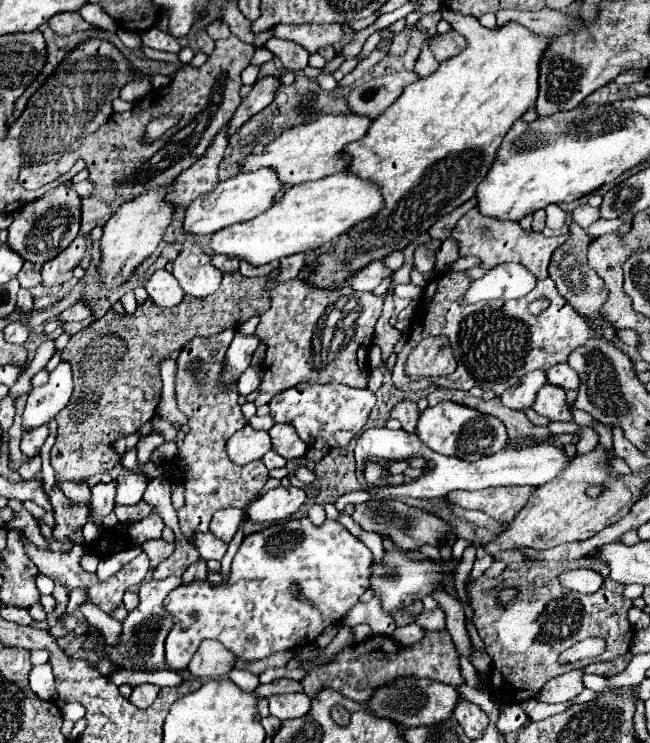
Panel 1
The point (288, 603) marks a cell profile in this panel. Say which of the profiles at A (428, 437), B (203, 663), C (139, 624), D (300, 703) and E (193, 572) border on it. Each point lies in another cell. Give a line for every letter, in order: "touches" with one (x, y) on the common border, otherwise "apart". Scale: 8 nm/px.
A: apart
B: touches (212, 639)
C: touches (171, 616)
D: apart
E: touches (194, 580)

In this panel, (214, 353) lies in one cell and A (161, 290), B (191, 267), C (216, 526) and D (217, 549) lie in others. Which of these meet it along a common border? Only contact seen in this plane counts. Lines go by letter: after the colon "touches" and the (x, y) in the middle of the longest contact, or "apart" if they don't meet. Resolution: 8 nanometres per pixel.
A: apart
B: apart
C: touches (223, 509)
D: touches (198, 531)

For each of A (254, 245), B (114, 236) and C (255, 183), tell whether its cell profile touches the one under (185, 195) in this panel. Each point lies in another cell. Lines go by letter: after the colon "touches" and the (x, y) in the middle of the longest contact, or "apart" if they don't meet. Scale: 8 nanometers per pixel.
A: apart
B: touches (166, 190)
C: touches (204, 194)

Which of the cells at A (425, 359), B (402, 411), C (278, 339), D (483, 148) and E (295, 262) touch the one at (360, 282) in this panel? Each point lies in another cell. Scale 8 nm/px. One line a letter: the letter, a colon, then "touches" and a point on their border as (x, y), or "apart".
A: apart
B: apart
C: touches (358, 290)
D: touches (362, 267)
E: apart

